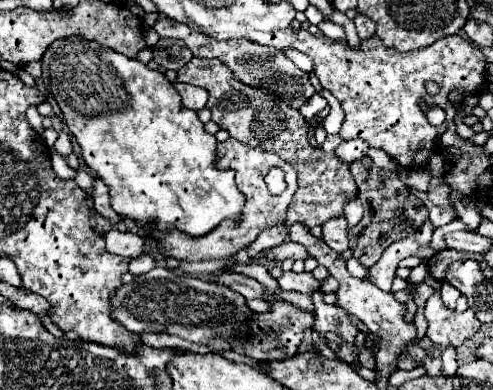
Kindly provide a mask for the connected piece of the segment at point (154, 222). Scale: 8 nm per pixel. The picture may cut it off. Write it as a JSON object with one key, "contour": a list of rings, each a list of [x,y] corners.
{"contour":[[[69,37],[69,39],[61,39],[49,45],[49,49],[45,51],[43,59],[43,81],[49,89],[49,93],[55,97],[55,101],[59,103],[61,111],[63,111],[63,119],[69,127],[69,133],[77,139],[79,147],[81,147],[81,155],[83,161],[89,169],[93,169],[109,187],[109,197],[111,197],[111,207],[125,219],[135,221],[139,227],[145,227],[149,231],[169,231],[169,229],[177,229],[181,233],[187,233],[191,237],[203,237],[207,233],[211,233],[215,227],[221,225],[221,221],[225,219],[233,219],[239,221],[241,219],[241,211],[245,205],[245,195],[239,191],[239,187],[235,185],[235,171],[233,169],[219,169],[217,167],[217,139],[215,135],[209,135],[203,129],[203,123],[199,121],[197,113],[193,109],[187,109],[181,105],[181,95],[177,93],[177,89],[173,87],[171,81],[167,81],[167,77],[159,71],[151,71],[145,63],[137,61],[137,59],[129,59],[113,49],[101,47],[97,43],[87,43],[87,39],[79,39],[79,37]]]}

